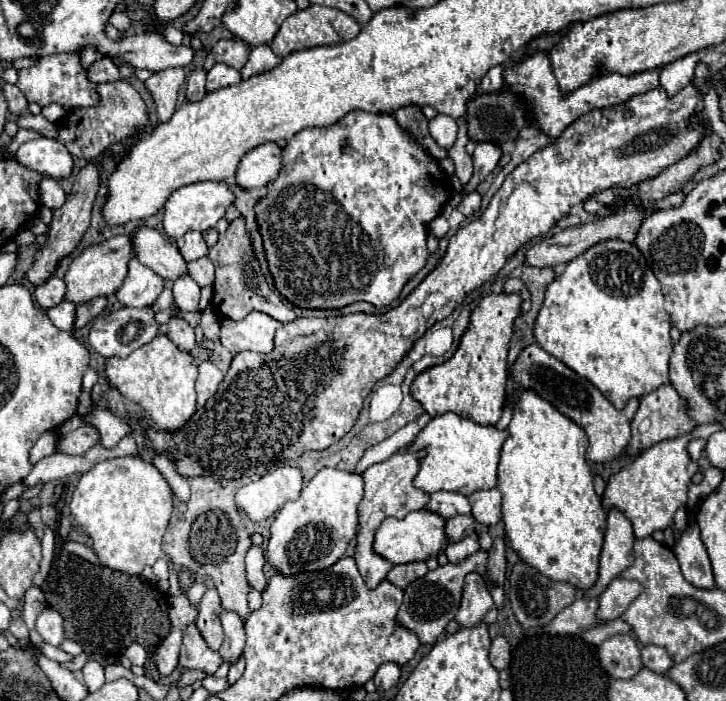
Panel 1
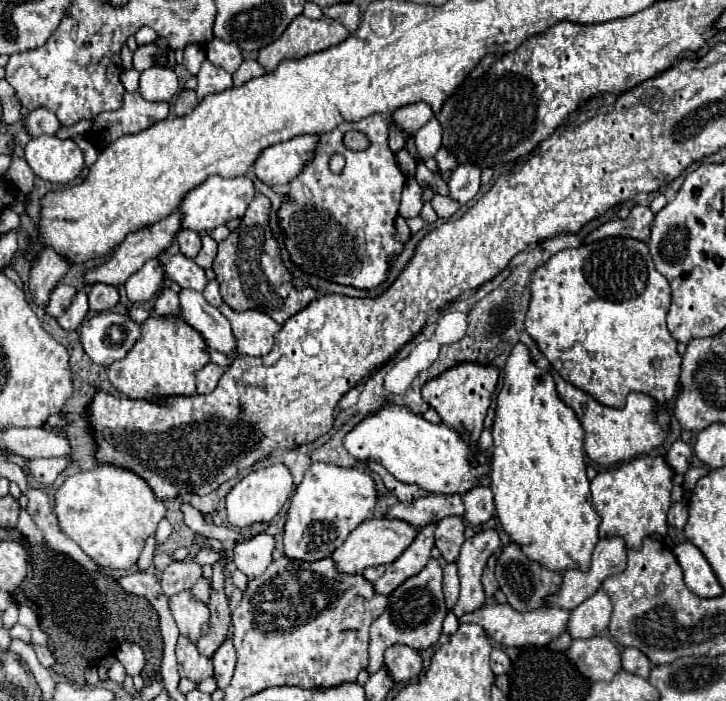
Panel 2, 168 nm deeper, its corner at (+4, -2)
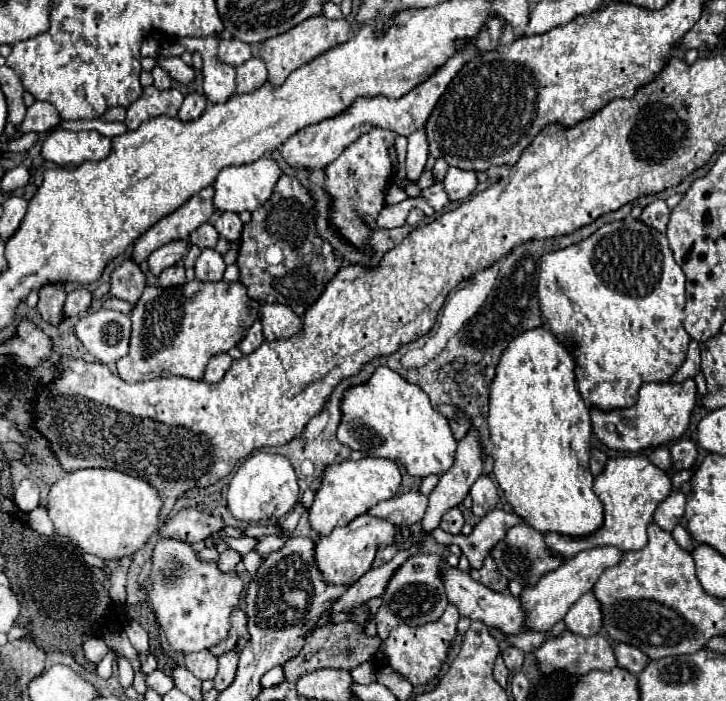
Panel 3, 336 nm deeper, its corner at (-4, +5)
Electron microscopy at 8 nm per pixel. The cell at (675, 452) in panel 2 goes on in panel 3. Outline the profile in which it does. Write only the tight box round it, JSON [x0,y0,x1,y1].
[671,438,697,470]

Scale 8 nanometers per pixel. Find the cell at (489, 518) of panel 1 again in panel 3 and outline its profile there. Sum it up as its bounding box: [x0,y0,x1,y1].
[471,476,499,518]

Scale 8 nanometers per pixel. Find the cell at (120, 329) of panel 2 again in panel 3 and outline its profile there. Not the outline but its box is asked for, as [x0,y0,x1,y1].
[75,308,131,362]

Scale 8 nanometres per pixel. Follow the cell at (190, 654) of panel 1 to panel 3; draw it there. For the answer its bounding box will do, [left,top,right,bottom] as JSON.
[185,650,217,680]

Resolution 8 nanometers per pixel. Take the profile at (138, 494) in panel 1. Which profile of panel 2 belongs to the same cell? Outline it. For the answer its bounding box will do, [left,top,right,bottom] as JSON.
[53,465,165,569]

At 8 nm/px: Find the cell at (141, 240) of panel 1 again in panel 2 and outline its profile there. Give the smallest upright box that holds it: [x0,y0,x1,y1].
[159,253,207,291]

